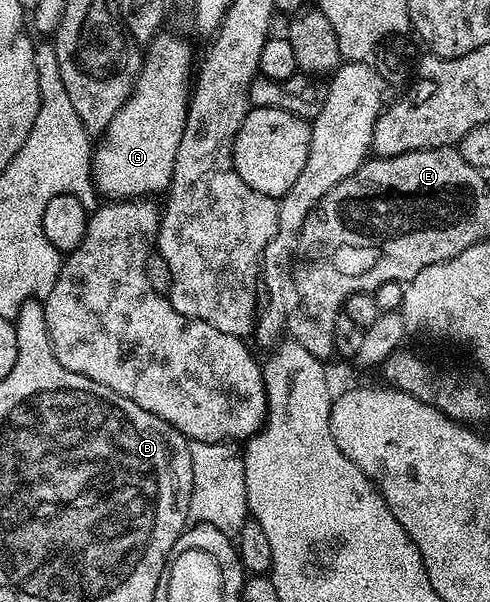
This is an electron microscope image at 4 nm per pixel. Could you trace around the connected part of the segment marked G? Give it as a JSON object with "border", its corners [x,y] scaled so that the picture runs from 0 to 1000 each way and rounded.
{"border":[[[324,55],[296,78],[298,98],[288,98],[273,130],[273,146],[261,166],[229,193],[229,206],[190,238],[184,266],[184,292],[192,299],[192,314],[202,324],[218,322],[224,332],[296,331],[320,326],[345,311],[355,291],[359,252],[367,246],[367,226],[376,226],[380,211],[380,181],[388,178],[392,154],[392,110],[388,116],[388,83],[371,63],[355,56]]]}

